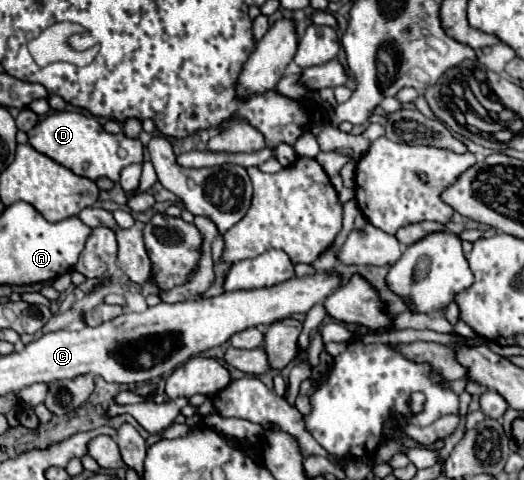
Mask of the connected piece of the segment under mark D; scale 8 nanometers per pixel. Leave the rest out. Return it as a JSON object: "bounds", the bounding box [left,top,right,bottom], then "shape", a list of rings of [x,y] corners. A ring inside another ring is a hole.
{"bounds":[28,110,144,178],"shape":[[[64,110],[46,114],[38,126],[30,130],[28,140],[38,152],[62,164],[76,176],[86,178],[120,178],[122,168],[134,162],[142,162],[144,158],[142,142],[138,138],[128,138],[124,132],[106,134],[96,117],[80,111]]]}

